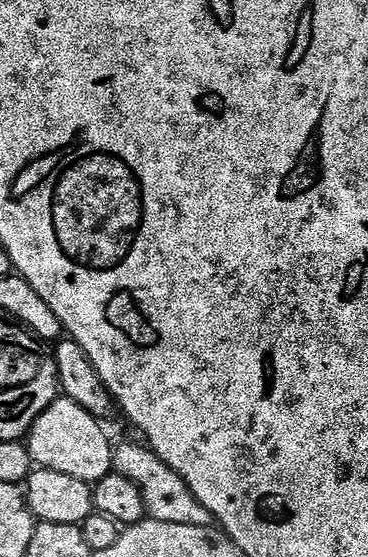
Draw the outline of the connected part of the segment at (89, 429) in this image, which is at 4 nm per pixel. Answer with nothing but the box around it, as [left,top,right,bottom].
[27,397,114,485]

